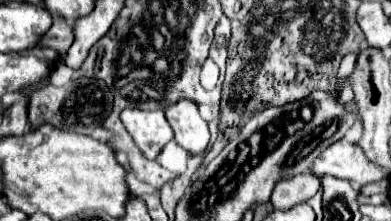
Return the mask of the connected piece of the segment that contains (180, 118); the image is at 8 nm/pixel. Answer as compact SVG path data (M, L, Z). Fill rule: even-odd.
M178 100L166 108L166 118L174 130L174 140L192 156L206 152L210 130L192 100Z

